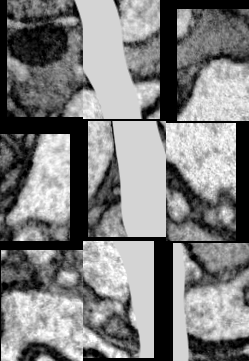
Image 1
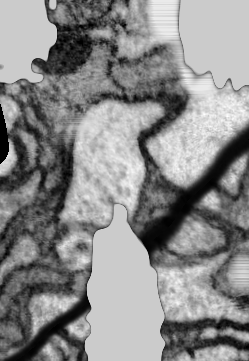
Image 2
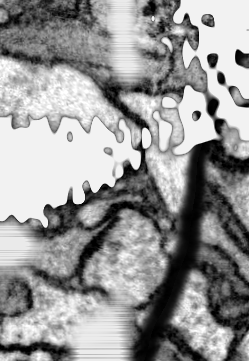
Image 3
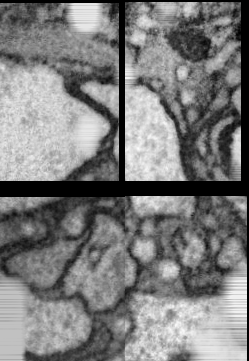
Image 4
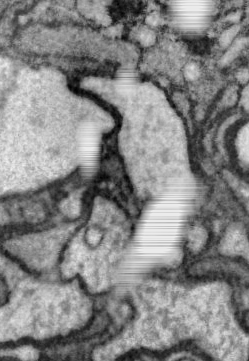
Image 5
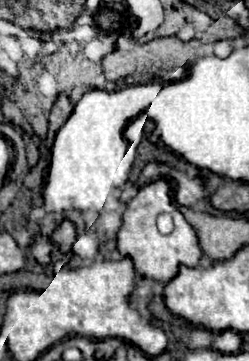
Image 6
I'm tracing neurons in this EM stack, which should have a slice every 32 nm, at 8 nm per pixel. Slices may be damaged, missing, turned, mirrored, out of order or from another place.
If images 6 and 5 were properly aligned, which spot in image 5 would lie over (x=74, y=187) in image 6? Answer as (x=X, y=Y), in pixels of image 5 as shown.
(x=165, y=175)

